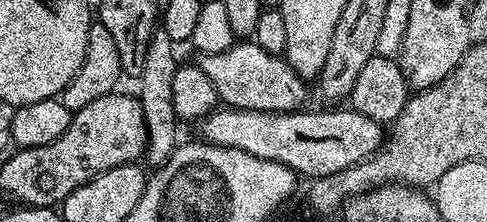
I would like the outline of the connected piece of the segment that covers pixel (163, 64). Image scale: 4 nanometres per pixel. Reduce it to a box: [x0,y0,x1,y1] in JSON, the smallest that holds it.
[138,27,178,167]

